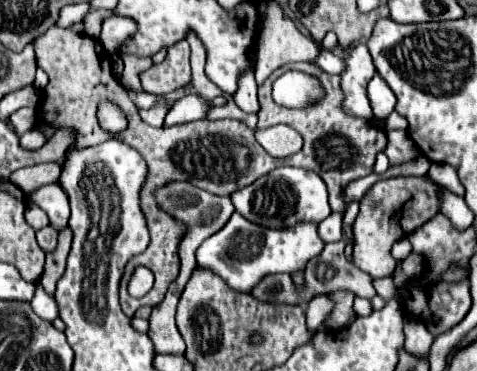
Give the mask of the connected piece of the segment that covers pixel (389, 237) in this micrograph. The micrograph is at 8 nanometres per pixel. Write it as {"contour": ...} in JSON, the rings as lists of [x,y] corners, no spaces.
{"contour":[[[396,176],[376,182],[360,200],[360,214],[354,222],[354,266],[372,278],[390,276],[396,268],[390,248],[394,242],[406,238],[432,216],[440,212],[440,186],[428,176]]]}

